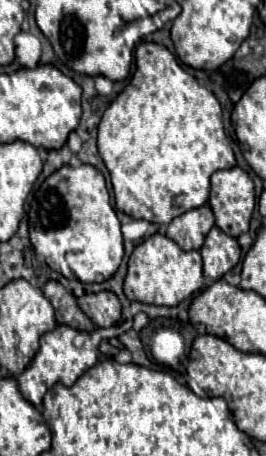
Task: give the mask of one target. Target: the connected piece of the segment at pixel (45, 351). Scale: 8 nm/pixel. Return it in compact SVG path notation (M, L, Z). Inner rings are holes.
M125 320L113 327L103 329L96 327L93 331L93 337L83 345L83 349L77 349L73 345L73 337L77 335L77 329L73 327L65 327L65 325L57 325L53 331L47 331L41 335L39 339L39 351L37 355L33 357L33 361L29 363L29 367L17 375L17 383L19 383L19 391L23 393L23 397L33 403L37 409L41 409L41 401L43 401L43 395L47 393L49 387L53 387L55 383L63 383L63 385L73 385L89 367L93 367L97 363L97 357L99 357L99 343L101 339L110 339L118 337L124 332L129 331L133 326L132 320Z

